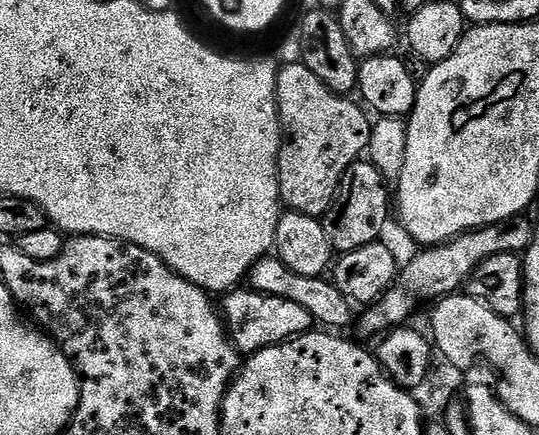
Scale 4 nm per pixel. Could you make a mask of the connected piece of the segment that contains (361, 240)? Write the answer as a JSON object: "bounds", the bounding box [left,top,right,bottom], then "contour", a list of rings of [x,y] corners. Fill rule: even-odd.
{"bounds":[323,161,391,253],"contour":[[[368,161],[353,163],[343,173],[343,177],[339,181],[339,189],[335,193],[327,213],[323,216],[327,241],[331,241],[333,250],[337,253],[363,249],[363,245],[371,245],[384,236],[381,234],[384,233],[385,226],[389,223],[389,215],[391,219],[391,187],[385,181],[383,173]]]}

